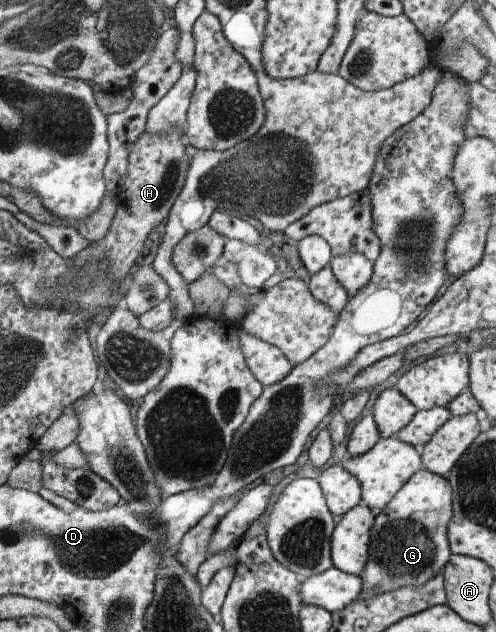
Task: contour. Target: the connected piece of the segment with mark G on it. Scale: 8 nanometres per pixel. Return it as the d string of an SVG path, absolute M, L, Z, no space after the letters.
M424 468L408 480L384 511L377 512L368 563L360 576L365 594L387 593L408 586L422 588L444 572L453 556L449 541L453 495L446 476Z

